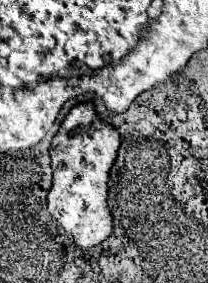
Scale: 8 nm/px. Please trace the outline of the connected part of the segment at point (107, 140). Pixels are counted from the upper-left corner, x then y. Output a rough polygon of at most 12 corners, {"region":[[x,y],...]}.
{"region":[[94,102],[52,140],[48,210],[80,248],[112,232],[120,134]]}

